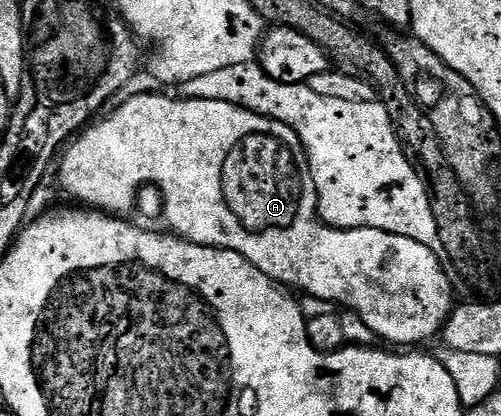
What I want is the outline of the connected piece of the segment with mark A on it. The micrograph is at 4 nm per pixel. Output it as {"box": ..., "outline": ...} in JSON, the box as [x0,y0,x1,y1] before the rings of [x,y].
{"box":[57,94,453,344],"outline":[[[165,94],[137,95],[124,98],[120,102],[120,107],[108,119],[88,126],[62,152],[61,162],[58,164],[60,167],[59,169],[57,167],[57,183],[62,194],[64,196],[67,194],[71,199],[76,199],[79,202],[76,204],[82,205],[84,208],[119,217],[127,213],[123,211],[134,209],[135,194],[138,193],[139,187],[145,186],[146,183],[152,183],[153,186],[163,190],[163,215],[167,218],[168,225],[171,226],[168,228],[179,238],[188,239],[190,243],[200,243],[206,247],[220,247],[226,251],[241,253],[254,267],[261,269],[261,273],[265,273],[284,288],[296,287],[299,291],[308,291],[315,299],[324,299],[327,303],[340,303],[341,306],[347,307],[343,309],[359,315],[361,321],[365,321],[365,325],[369,325],[369,329],[373,329],[375,336],[387,342],[384,344],[423,343],[426,339],[433,338],[434,335],[436,338],[442,332],[443,324],[446,323],[453,310],[451,283],[447,280],[446,273],[443,272],[444,260],[440,256],[434,255],[429,249],[425,249],[425,245],[417,245],[417,241],[413,241],[409,237],[385,233],[381,229],[341,231],[338,227],[328,227],[323,218],[319,216],[319,198],[317,197],[317,189],[313,185],[307,154],[297,137],[297,133],[293,133],[293,129],[289,129],[289,125],[225,101],[201,101],[200,99],[184,99],[182,97],[170,99]]]}

